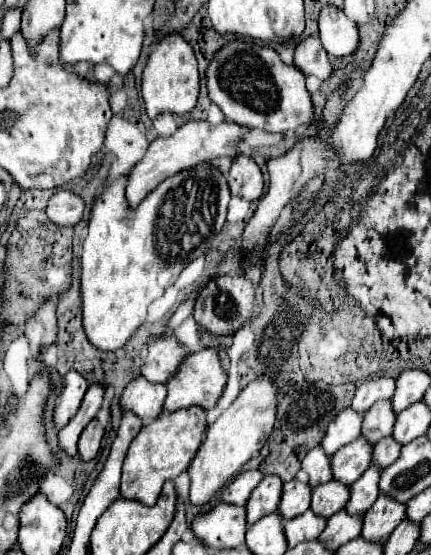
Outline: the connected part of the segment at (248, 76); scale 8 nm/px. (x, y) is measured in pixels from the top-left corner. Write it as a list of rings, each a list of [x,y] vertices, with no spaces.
[[[232,41],[216,53],[206,71],[208,95],[228,121],[248,129],[288,133],[316,123],[314,105],[304,83],[304,75],[278,57],[274,49],[250,41]]]

